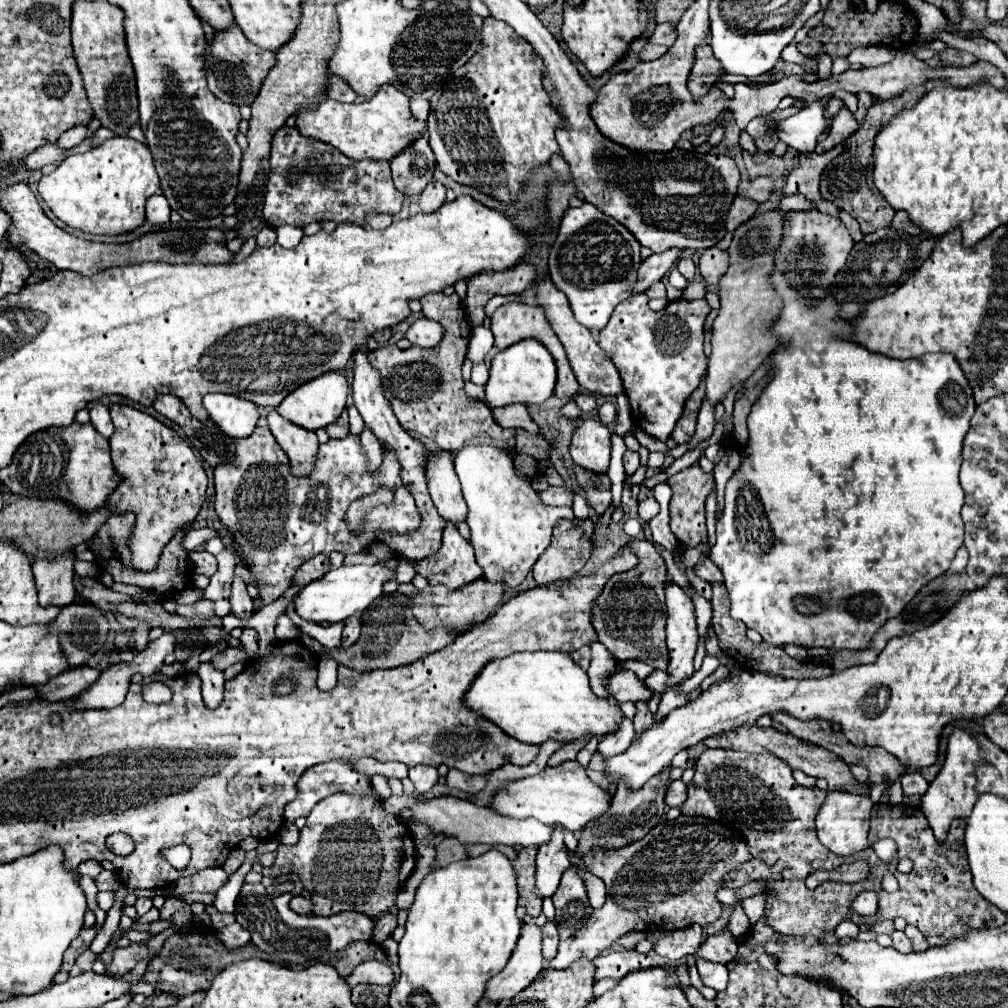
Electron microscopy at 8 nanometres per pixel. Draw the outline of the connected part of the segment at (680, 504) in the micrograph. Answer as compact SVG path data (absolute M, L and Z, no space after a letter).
M690 466L688 470L682 470L668 478L668 484L672 488L672 500L670 500L670 528L678 542L682 546L696 546L706 540L706 512L704 512L704 500L714 488L712 474L704 474L700 466Z

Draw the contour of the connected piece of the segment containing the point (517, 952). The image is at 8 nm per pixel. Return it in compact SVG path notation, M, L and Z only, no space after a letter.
M534 922L524 924L522 934L518 938L518 946L514 948L506 968L492 976L486 984L484 998L500 1004L500 1000L510 1000L514 994L532 984L532 980L542 970L542 934Z

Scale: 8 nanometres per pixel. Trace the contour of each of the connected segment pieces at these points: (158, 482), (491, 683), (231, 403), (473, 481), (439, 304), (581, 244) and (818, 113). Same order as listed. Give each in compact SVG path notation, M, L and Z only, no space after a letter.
M112 404L110 418L114 422L114 434L110 436L112 462L122 480L108 502L116 506L118 514L134 510L136 530L130 540L134 554L132 566L138 570L154 570L160 550L172 538L172 530L184 528L198 516L206 500L208 478L186 440L154 416L126 404Z
M544 650L516 652L490 660L464 692L462 706L488 718L508 736L526 744L542 744L550 738L572 742L588 734L604 736L614 732L622 718L618 704L596 698L590 690L588 674L570 654Z
M206 394L202 404L210 420L230 438L250 436L258 422L256 404L232 394Z
M486 444L464 446L454 458L454 466L456 466L456 474L462 482L464 500L468 504L466 524L470 526L470 542L472 542L474 552L476 552L476 562L484 570L484 578L488 582L504 582L510 588L518 586L526 578L526 574L530 572L534 562L540 558L540 554L546 550L546 546L550 546L552 528L556 526L556 522L576 518L572 508L568 508L568 506L564 506L564 508L546 506L540 500L540 496L532 490L530 482L516 476L512 452L506 448L486 446Z
M442 292L426 294L420 298L422 314L434 320L444 328L444 336L438 346L421 348L410 346L408 350L400 350L396 344L384 344L376 352L370 352L368 358L372 366L380 370L384 390L390 398L394 414L404 430L420 432L426 438L434 440L438 448L456 452L464 442L486 432L494 440L508 440L516 436L516 430L504 430L492 418L492 412L484 406L484 402L474 400L464 390L462 380L462 362L466 358L468 340L472 336L472 324L468 322L466 310L456 294L446 296Z
M584 202L584 206L566 210L556 242L550 248L548 266L552 282L566 294L576 320L592 332L598 332L610 320L614 308L632 296L638 280L640 242L626 226L602 214L594 204Z
M826 98L808 102L798 114L782 120L776 126L778 138L798 152L814 152L818 134L826 130L824 108L826 108Z

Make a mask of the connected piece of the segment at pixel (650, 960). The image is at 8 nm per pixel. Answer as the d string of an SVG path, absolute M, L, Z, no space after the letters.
M610 950L606 954L600 954L593 960L596 966L596 980L600 978L612 978L620 980L628 972L642 970L642 968L652 968L652 966L672 966L674 962L668 958L658 956L656 952L652 954L640 954L640 952L616 952Z

